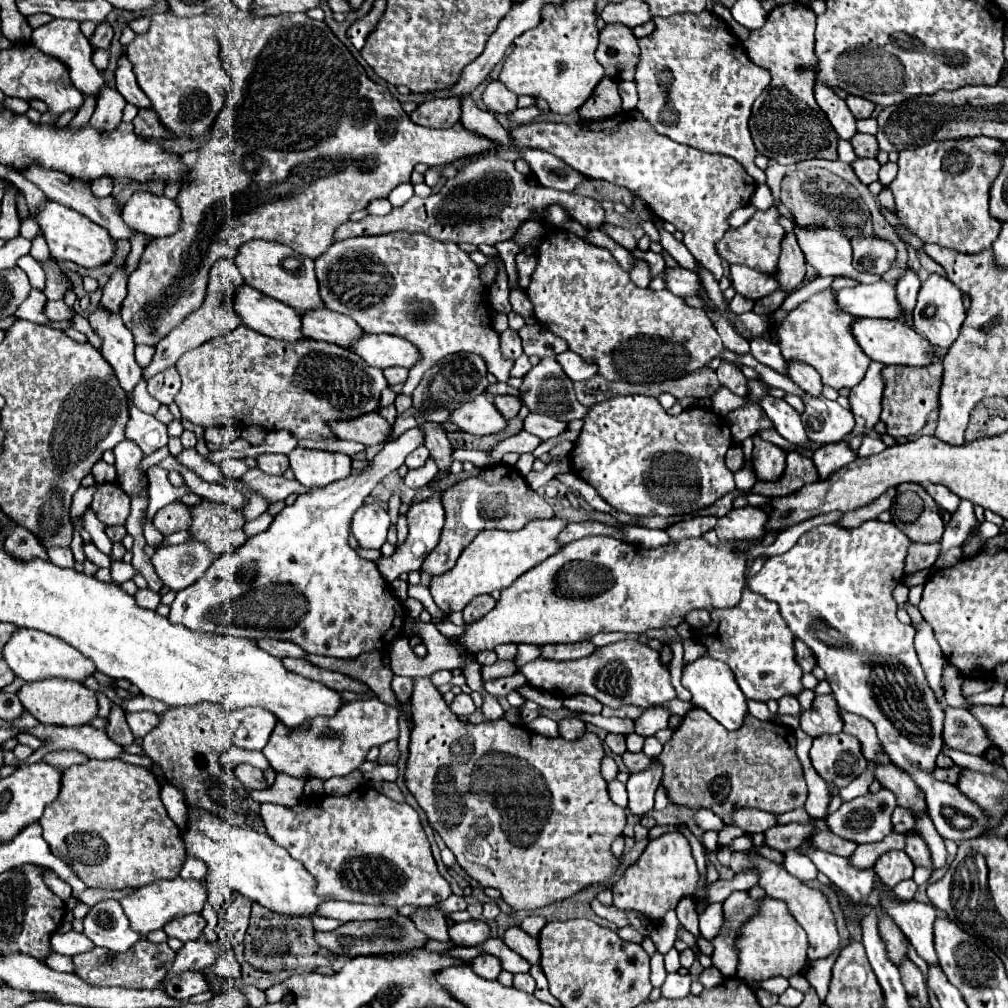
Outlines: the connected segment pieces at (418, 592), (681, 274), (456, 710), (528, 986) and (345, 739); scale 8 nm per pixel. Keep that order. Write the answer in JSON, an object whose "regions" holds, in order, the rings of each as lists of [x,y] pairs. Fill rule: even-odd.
{"regions":[[[[409,584],[409,586],[407,586],[407,594],[411,598],[417,598],[417,600],[423,602],[423,606],[425,606],[425,610],[429,610],[433,622],[441,620],[443,612],[441,612],[441,608],[437,608],[437,604],[433,602],[429,588],[425,588],[425,586],[421,586],[421,584],[419,584],[419,586],[411,586],[411,584]]],[[[665,268],[665,288],[675,296],[697,296],[699,276],[683,268]]],[[[457,694],[457,696],[453,698],[453,702],[449,704],[449,708],[451,708],[451,712],[453,712],[455,716],[459,716],[459,718],[469,716],[469,714],[475,712],[475,704],[473,704],[471,696],[467,696],[467,694]]],[[[515,974],[513,988],[533,994],[533,992],[535,992],[535,980],[533,980],[533,976],[531,976],[531,974]]],[[[379,698],[347,702],[345,708],[341,708],[341,712],[337,712],[337,716],[318,716],[313,719],[309,730],[304,728],[289,730],[289,728],[281,728],[281,724],[277,724],[267,746],[263,748],[263,754],[275,772],[285,772],[293,778],[329,780],[333,776],[345,776],[363,764],[369,748],[381,746],[389,740],[397,740],[397,736],[399,736],[397,718],[399,718],[399,712],[393,706],[383,704]],[[326,727],[331,728],[335,734],[339,734],[333,738],[321,737],[323,729]]]]}

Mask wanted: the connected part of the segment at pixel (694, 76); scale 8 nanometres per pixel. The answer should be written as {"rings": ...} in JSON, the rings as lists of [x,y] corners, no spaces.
{"rings":[[[707,10],[697,16],[677,14],[669,18],[657,18],[653,22],[657,24],[655,32],[639,40],[641,60],[635,74],[639,90],[637,110],[643,112],[643,116],[659,134],[705,152],[721,152],[725,156],[731,156],[739,164],[743,164],[747,174],[755,178],[757,184],[765,184],[765,172],[759,170],[753,162],[757,150],[749,134],[749,116],[755,98],[765,90],[771,80],[769,72],[749,62],[743,42],[731,34],[727,24],[721,24],[719,18],[715,18]]]}

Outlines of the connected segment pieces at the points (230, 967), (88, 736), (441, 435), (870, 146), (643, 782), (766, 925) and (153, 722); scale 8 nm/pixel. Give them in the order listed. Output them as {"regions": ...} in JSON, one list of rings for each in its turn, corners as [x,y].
{"regions":[[[[233,950],[223,952],[223,954],[217,958],[217,962],[211,966],[211,970],[217,972],[219,976],[223,976],[223,978],[233,980],[233,982],[241,978],[241,966],[239,966],[239,962],[237,962]]],[[[37,724],[29,730],[19,730],[19,732],[29,732],[47,742],[47,746],[43,746],[39,752],[33,754],[31,762],[39,762],[51,750],[77,750],[87,758],[95,758],[95,760],[115,760],[123,754],[123,748],[115,744],[105,734],[105,730],[97,730],[93,726],[49,728],[49,726]]],[[[423,424],[421,428],[425,428],[425,446],[431,458],[437,460],[439,472],[449,474],[449,468],[453,462],[453,446],[449,444],[445,432],[441,432],[439,424]]],[[[857,134],[857,136],[853,136],[851,144],[853,144],[853,150],[855,150],[855,154],[859,158],[877,158],[879,144],[877,144],[875,136],[871,136],[871,134]]],[[[655,762],[653,768],[641,772],[641,774],[631,774],[627,780],[627,794],[629,794],[629,804],[627,810],[633,816],[645,816],[647,812],[653,810],[653,796],[655,790],[659,788],[661,782],[661,766]]],[[[765,896],[759,902],[757,912],[739,928],[735,950],[739,956],[737,964],[737,978],[743,982],[761,982],[771,976],[793,976],[803,972],[807,966],[807,934],[797,924],[793,914],[789,912],[787,904],[783,900],[775,900]]],[[[133,712],[133,714],[127,714],[127,722],[133,730],[133,734],[137,738],[143,738],[145,734],[149,734],[157,724],[159,724],[159,716],[155,712]]]]}

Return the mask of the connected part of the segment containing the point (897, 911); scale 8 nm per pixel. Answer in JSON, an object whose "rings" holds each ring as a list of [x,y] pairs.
{"rings":[[[883,898],[885,910],[897,920],[899,928],[905,932],[909,942],[913,944],[915,952],[929,964],[939,966],[937,952],[933,948],[933,922],[937,918],[935,906],[921,904],[921,902],[899,902]]]}

